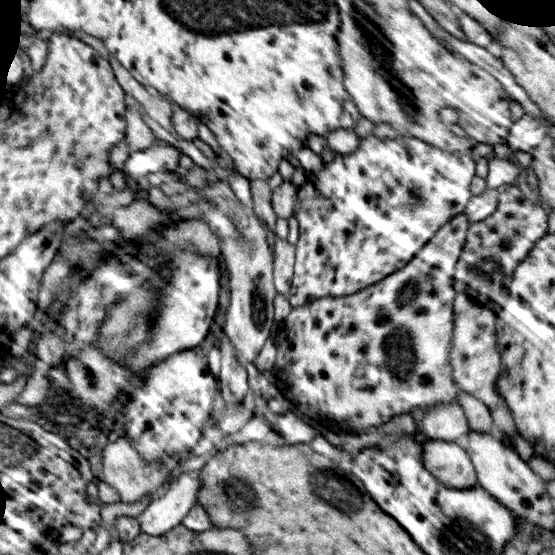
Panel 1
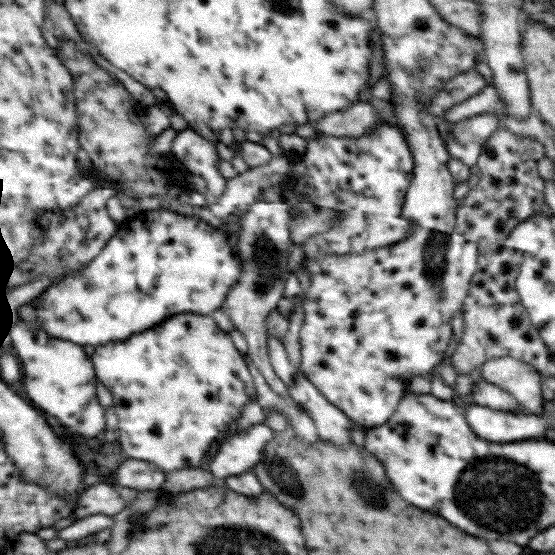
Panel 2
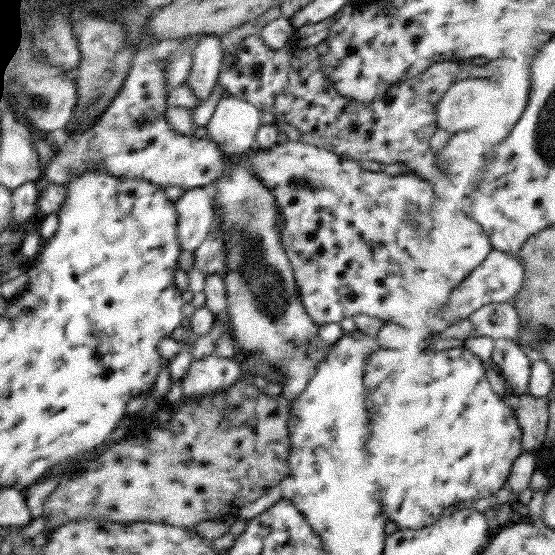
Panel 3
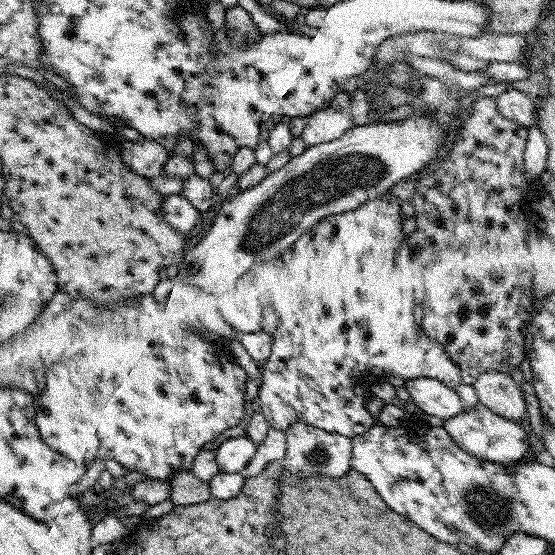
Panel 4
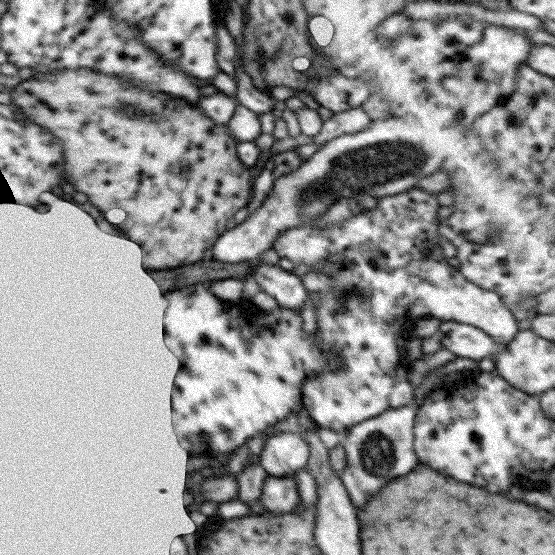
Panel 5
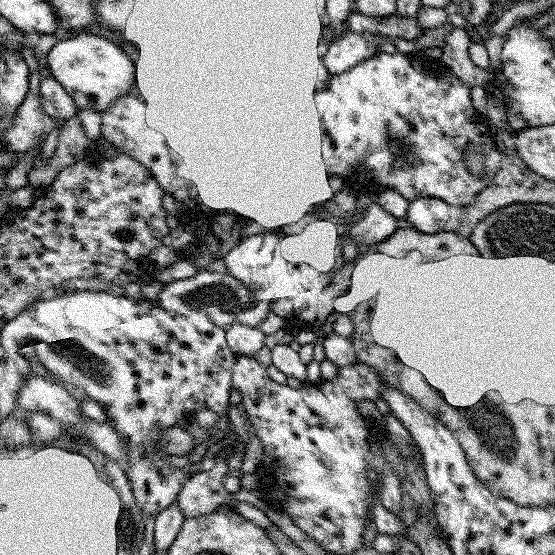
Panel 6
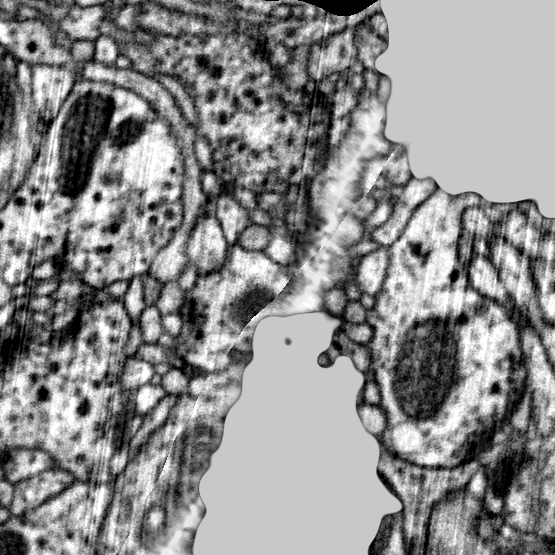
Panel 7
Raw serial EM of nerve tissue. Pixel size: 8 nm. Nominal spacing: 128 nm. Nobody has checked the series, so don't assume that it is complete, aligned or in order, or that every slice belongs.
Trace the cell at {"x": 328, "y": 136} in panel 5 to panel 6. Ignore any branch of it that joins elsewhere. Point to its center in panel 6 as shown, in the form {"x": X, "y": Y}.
{"x": 242, "y": 339}

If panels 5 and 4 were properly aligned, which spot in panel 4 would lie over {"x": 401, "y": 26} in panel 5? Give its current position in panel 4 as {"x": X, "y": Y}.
{"x": 402, "y": 49}

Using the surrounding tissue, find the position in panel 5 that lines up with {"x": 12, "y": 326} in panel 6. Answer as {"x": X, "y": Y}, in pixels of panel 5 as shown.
{"x": 537, "y": 59}

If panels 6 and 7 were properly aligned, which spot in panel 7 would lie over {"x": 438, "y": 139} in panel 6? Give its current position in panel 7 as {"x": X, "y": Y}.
{"x": 450, "y": 409}

